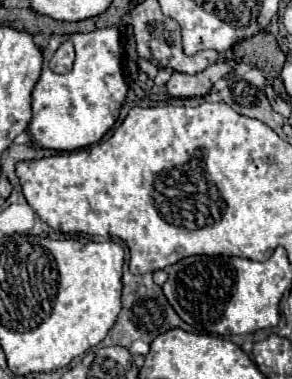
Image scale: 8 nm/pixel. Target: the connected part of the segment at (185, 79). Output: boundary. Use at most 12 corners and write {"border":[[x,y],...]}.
{"border":[[216,62],[198,74],[174,72],[166,84],[176,98],[204,96],[230,72]]}

